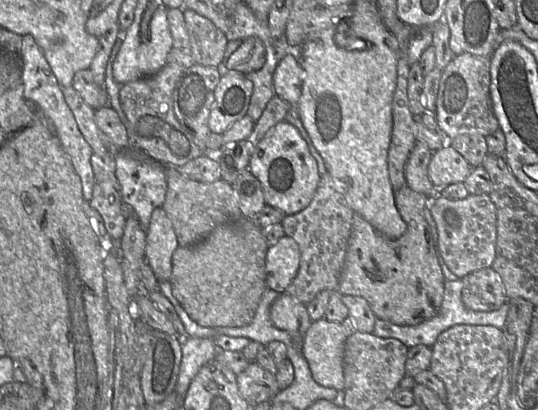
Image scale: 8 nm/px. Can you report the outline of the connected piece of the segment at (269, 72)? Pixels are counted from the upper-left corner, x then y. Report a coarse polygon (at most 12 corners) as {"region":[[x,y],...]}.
{"region":[[271,45],[259,70],[244,74],[253,83],[248,115],[254,123],[275,96],[274,71],[280,58]]}

